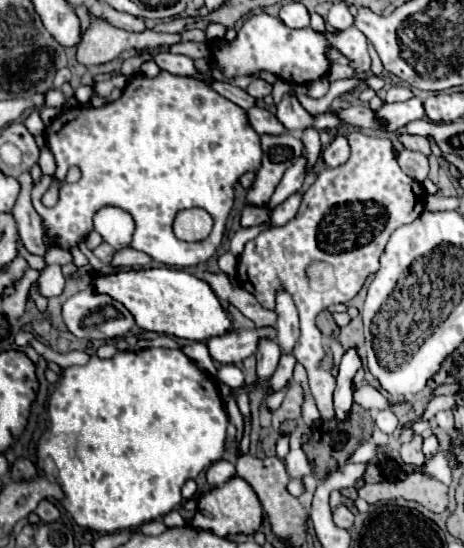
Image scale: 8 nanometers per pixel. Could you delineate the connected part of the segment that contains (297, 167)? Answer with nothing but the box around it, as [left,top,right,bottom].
[269,154,307,208]

